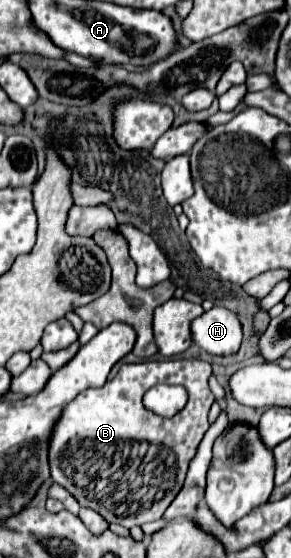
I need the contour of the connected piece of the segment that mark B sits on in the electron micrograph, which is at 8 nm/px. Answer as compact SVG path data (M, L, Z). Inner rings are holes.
M145 360L143 364L123 364L117 376L105 382L105 386L89 388L79 394L75 402L67 404L67 410L63 412L59 426L55 426L55 438L49 446L53 482L69 490L83 508L99 512L107 522L133 528L159 520L183 488L189 462L195 458L199 442L209 428L207 414L213 404L213 394L209 390L211 374L211 364L203 360ZM155 384L181 384L187 388L189 400L185 408L171 418L151 414L151 410L143 406L143 394ZM149 448L153 448L153 454L145 460Z

